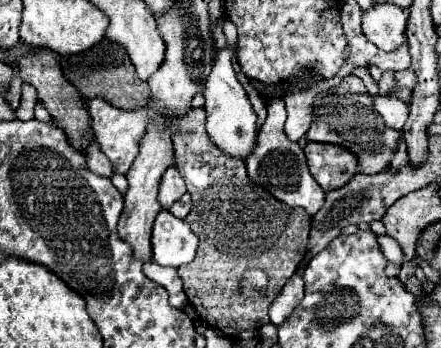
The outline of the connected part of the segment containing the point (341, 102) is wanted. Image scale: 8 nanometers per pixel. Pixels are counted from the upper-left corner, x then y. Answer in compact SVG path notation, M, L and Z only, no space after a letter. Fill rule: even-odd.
M354 74L342 78L340 86L332 88L332 92L316 96L314 120L312 120L310 130L306 132L308 140L332 142L332 144L340 144L340 146L356 152L356 156L360 160L358 172L362 172L362 174L376 174L384 166L390 164L392 154L396 152L396 146L398 146L398 136L400 134L396 130L392 130L384 124L384 118L376 112L372 96L368 94L364 82Z

